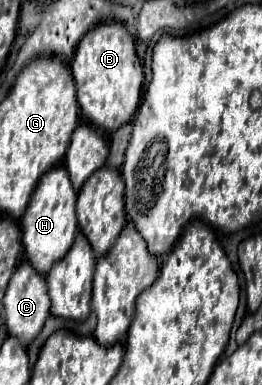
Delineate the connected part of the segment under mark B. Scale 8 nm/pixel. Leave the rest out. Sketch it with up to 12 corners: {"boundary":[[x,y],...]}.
{"boundary":[[98,24],[70,68],[78,104],[114,132],[144,74],[124,24]]}

